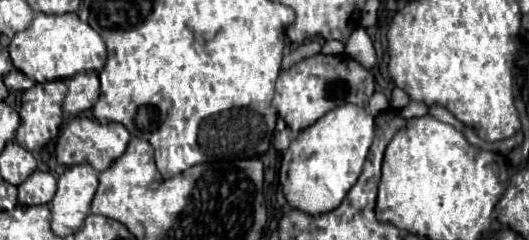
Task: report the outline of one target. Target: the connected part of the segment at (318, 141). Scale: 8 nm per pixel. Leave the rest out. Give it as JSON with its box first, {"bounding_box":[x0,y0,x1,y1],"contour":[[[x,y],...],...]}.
{"bounding_box":[280,104,374,214],"contour":[[[346,104],[330,110],[318,122],[300,132],[282,156],[280,184],[292,208],[306,214],[334,210],[356,184],[374,140],[374,116],[360,106]]]}

